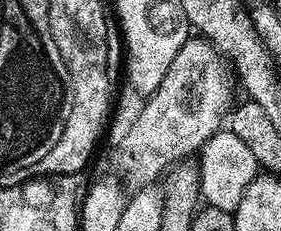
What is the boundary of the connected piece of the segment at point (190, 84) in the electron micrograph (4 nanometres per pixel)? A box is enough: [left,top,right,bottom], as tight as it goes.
[117,35,235,191]

